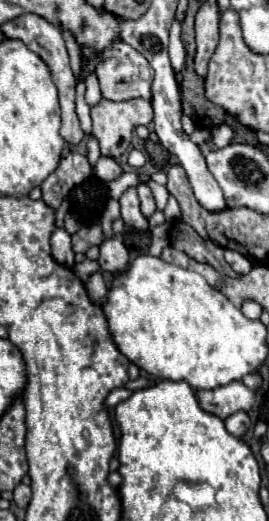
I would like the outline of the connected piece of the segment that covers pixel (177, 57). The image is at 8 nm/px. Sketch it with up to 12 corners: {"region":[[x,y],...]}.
{"region":[[174,18],[170,30],[170,60],[178,84],[184,66],[184,46],[180,40],[182,22]]}

